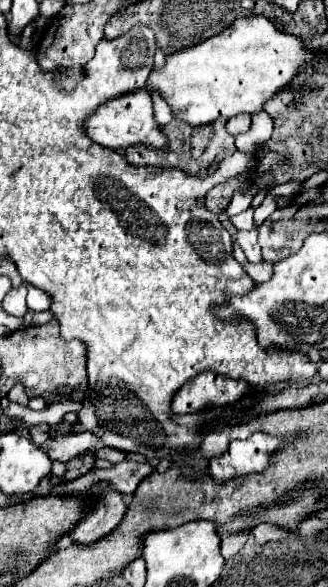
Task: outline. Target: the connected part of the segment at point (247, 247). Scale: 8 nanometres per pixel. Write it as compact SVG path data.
M251 229L251 231L235 231L235 241L241 245L243 253L247 255L247 259L251 263L263 261L261 259L261 247L257 245L257 231L255 229Z

